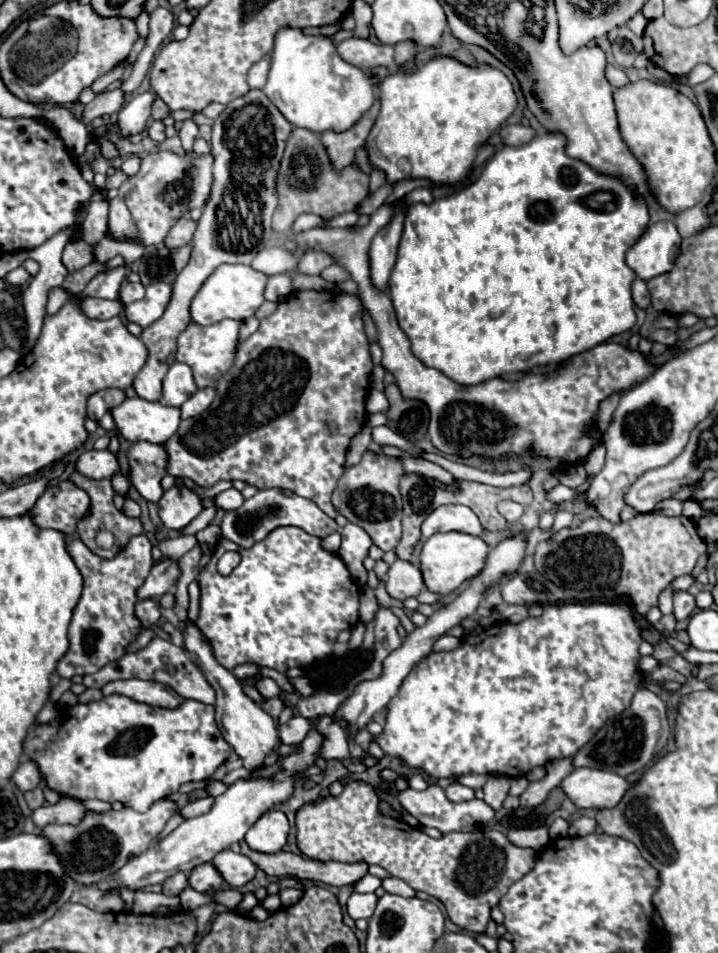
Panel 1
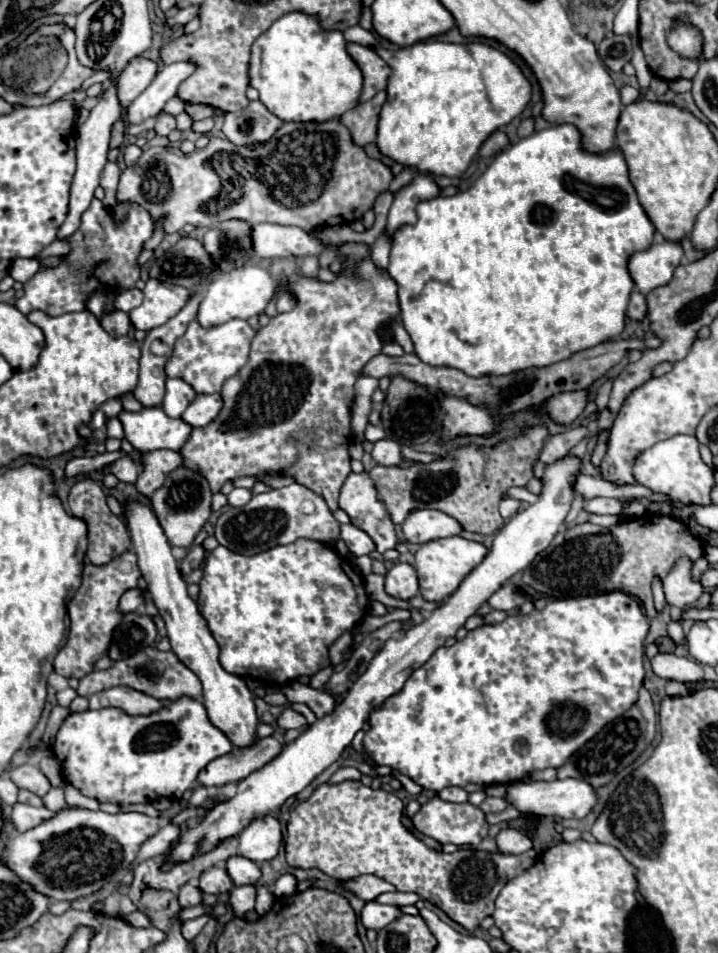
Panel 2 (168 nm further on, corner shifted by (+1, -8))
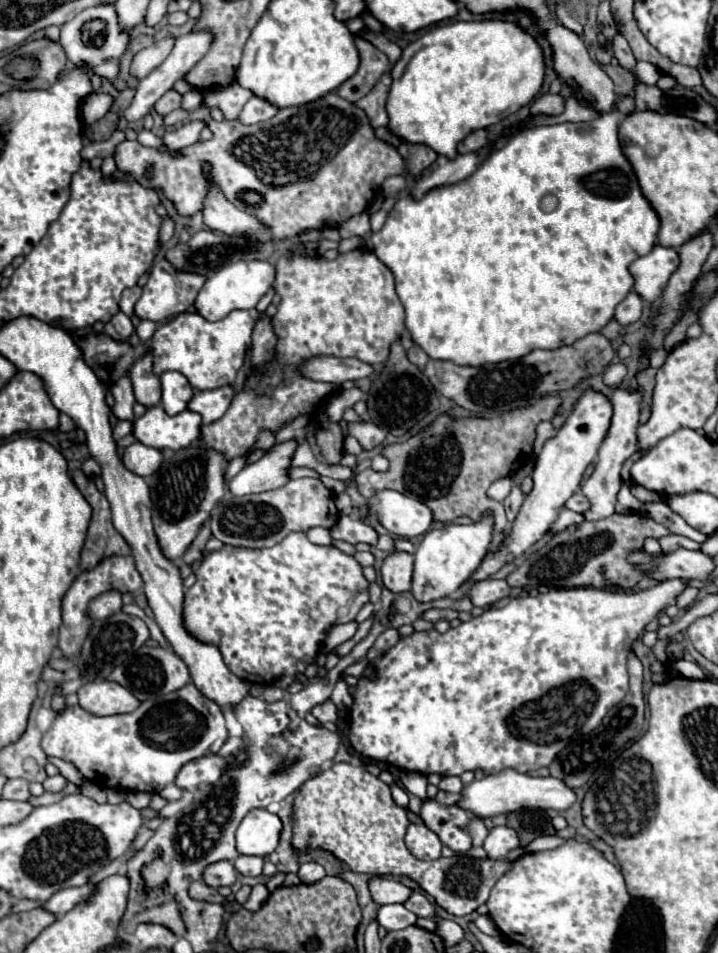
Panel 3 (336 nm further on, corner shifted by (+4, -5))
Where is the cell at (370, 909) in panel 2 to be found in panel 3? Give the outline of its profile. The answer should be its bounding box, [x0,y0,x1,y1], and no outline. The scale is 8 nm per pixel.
[377,905,417,931]

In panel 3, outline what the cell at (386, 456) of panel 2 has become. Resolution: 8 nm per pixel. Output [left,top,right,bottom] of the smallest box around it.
[347,421,385,449]

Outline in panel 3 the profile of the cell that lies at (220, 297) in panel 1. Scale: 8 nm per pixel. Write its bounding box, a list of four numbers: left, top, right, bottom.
[195,261,275,321]

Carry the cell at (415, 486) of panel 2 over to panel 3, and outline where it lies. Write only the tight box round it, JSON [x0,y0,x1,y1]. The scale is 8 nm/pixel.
[357,395,559,531]

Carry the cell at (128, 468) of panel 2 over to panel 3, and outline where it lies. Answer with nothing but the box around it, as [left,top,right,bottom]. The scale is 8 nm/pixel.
[123,443,163,477]

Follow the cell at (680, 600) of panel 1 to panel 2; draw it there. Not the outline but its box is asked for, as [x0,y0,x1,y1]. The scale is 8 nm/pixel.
[662,558,702,610]

